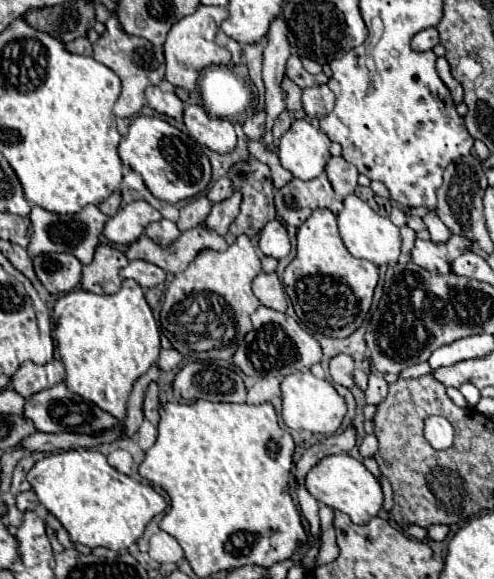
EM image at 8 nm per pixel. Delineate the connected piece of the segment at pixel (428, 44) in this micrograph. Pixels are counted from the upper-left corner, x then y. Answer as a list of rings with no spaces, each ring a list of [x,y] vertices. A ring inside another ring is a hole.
[[[426,28],[412,38],[412,50],[416,50],[416,52],[432,50],[436,44],[438,44],[438,30],[436,28]]]

